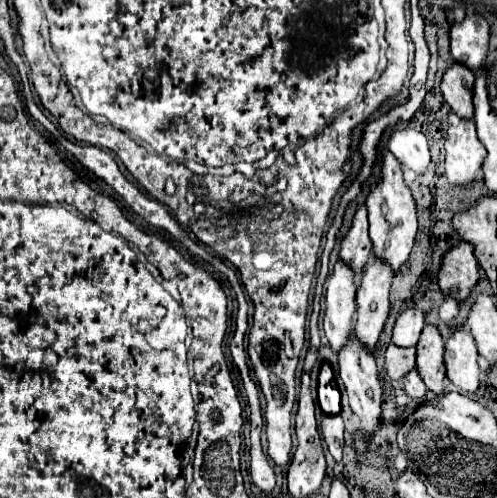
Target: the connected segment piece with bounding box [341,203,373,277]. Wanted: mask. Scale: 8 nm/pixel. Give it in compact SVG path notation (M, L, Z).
M361 203L361 205L357 205L353 223L341 241L341 259L355 271L357 277L361 275L363 267L371 259L373 245L371 245L367 229L369 229L367 227L367 209L365 209L365 203Z

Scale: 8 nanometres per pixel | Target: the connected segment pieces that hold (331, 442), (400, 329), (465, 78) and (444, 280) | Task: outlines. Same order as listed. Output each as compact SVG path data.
M323 415L321 433L335 461L341 461L343 451L343 419L341 415Z
M407 309L403 311L393 327L393 337L391 341L399 347L415 347L421 335L421 329L425 325L423 311L419 309Z
M457 63L449 65L449 69L443 75L441 93L447 101L447 105L459 117L473 119L473 103L471 103L473 81L475 81L475 73L471 69L465 69L463 65L457 65Z
M459 241L443 255L439 269L439 287L443 295L451 295L457 301L467 299L471 287L479 281L479 265L473 257L473 245Z

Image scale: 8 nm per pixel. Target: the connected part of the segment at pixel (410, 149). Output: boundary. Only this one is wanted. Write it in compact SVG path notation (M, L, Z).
M397 129L389 137L389 151L399 159L401 165L413 169L415 173L423 173L429 165L429 147L427 137L415 129Z

